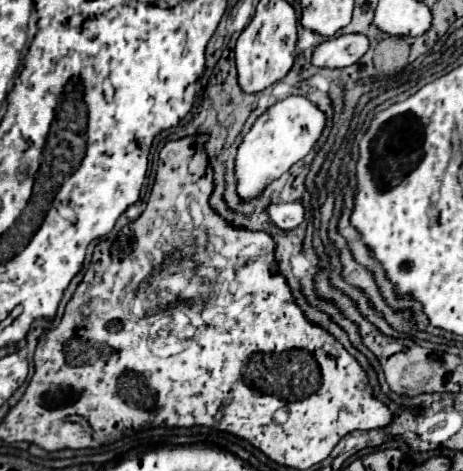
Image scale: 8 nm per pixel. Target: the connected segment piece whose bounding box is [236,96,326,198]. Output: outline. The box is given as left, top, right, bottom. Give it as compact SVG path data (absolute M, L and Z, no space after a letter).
M288 96L286 100L270 106L252 126L252 130L244 136L238 154L236 154L236 178L238 178L238 194L242 198L254 198L264 190L264 186L276 176L284 174L294 160L302 160L314 144L320 140L326 128L326 114L304 100L302 96Z

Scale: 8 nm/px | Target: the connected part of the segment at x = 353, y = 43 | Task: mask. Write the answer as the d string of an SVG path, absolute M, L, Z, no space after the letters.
M344 34L338 38L328 38L316 48L312 64L320 68L352 66L366 54L368 46L370 42L364 34Z

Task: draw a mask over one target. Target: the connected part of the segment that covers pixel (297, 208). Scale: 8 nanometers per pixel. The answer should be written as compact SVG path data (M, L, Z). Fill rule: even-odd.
M272 204L268 208L270 220L282 230L294 230L304 220L304 208L300 204Z

